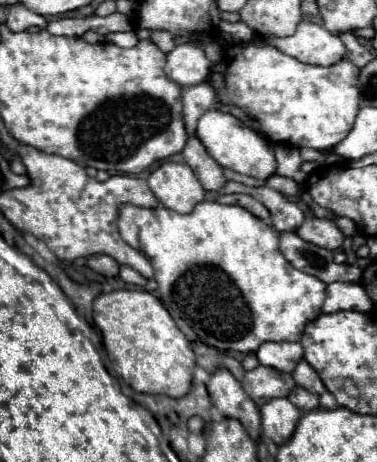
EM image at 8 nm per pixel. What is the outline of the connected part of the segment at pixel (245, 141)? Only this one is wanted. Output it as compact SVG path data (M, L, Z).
M209 109L197 123L197 137L205 145L209 155L225 169L231 169L231 171L237 171L241 175L249 175L255 179L267 179L277 171L276 145L263 139L260 133L255 133L249 127L245 127L239 119L235 119L229 113Z

